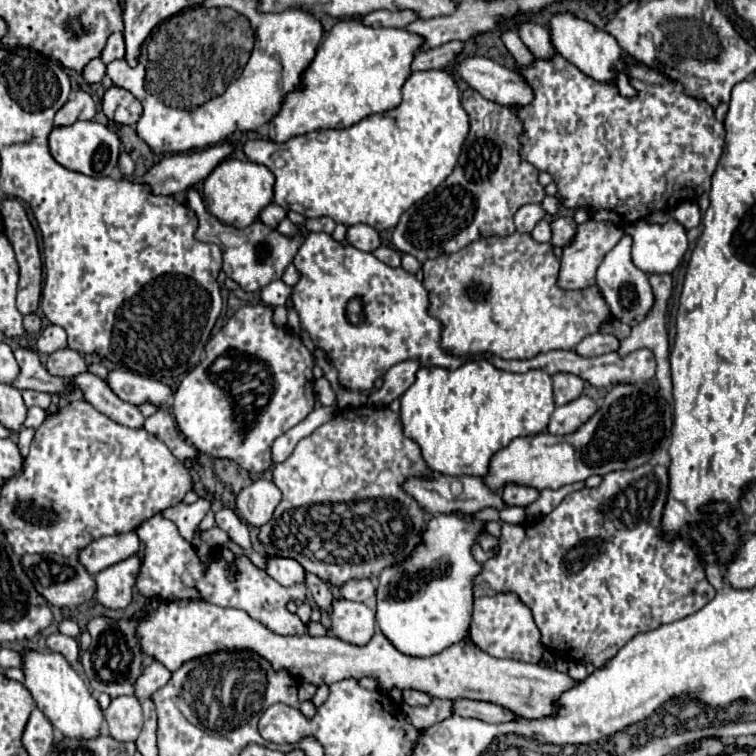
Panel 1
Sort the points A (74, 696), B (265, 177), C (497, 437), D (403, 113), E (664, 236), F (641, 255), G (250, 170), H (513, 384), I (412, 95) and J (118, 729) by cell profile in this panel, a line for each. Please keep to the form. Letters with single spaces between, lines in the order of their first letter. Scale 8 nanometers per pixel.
A
B G
C H
D I
E F
J

